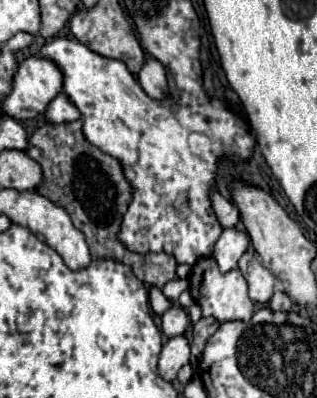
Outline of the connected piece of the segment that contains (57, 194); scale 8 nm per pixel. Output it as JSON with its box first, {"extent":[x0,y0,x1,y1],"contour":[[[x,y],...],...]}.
{"extent":[29,121,177,289],"contour":[[[81,121],[63,125],[43,125],[31,135],[29,147],[33,149],[33,159],[41,165],[43,171],[43,181],[35,191],[69,213],[73,225],[83,231],[93,259],[107,257],[123,261],[125,265],[131,265],[133,273],[143,283],[159,289],[163,289],[165,283],[175,279],[177,263],[171,255],[167,253],[141,255],[129,251],[119,241],[119,227],[123,215],[127,213],[127,207],[133,201],[133,189],[127,177],[123,175],[121,161],[103,153],[83,137]]]}

